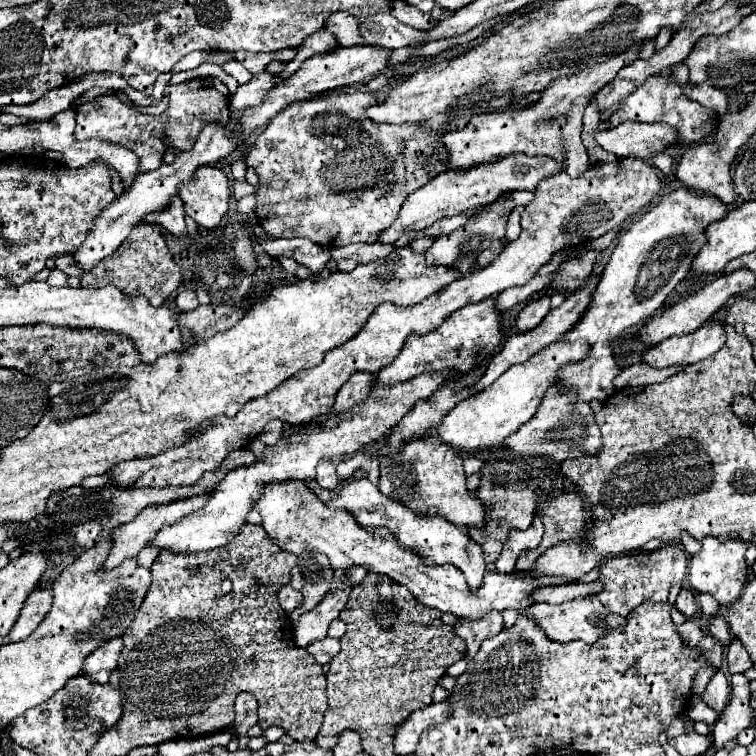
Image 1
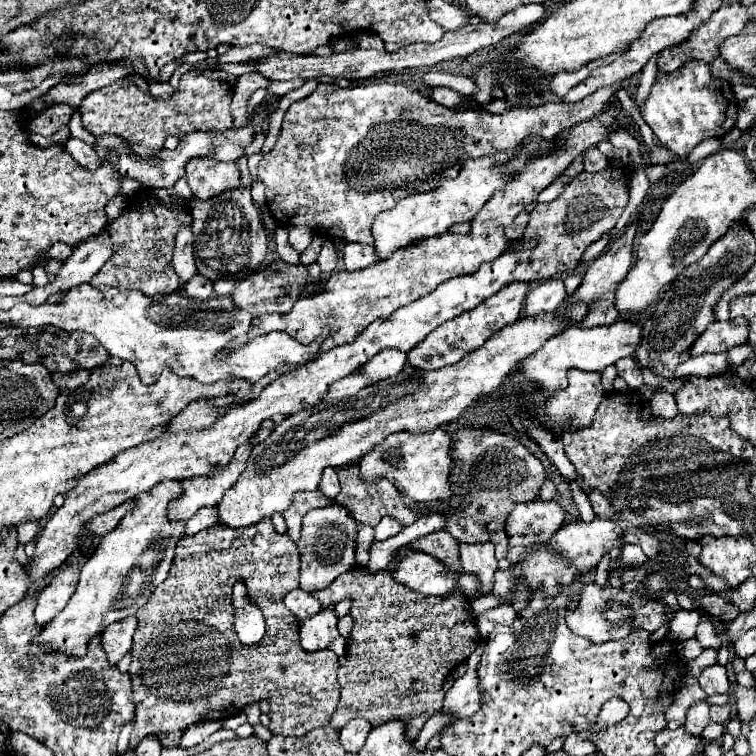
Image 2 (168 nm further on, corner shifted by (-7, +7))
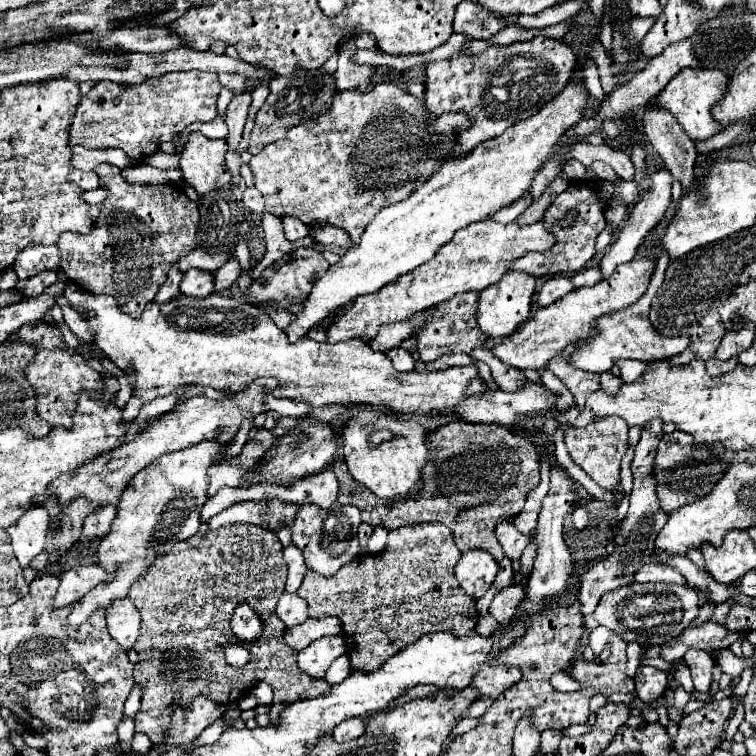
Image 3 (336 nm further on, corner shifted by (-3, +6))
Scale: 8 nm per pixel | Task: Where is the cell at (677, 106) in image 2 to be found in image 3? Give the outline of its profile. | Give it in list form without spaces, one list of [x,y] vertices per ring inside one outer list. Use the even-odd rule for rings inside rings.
[[[685,68],[681,70],[665,90],[661,90],[659,96],[655,96],[653,104],[661,106],[663,110],[669,110],[679,126],[685,130],[689,138],[707,140],[715,134],[719,134],[721,124],[713,118],[711,108],[721,100],[721,94],[725,94],[725,82],[729,82],[729,76],[723,70],[709,70],[709,68]]]

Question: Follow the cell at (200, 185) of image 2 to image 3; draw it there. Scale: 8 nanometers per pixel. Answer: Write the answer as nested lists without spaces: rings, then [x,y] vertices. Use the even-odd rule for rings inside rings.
[[[201,132],[189,134],[189,140],[181,152],[181,172],[185,182],[195,188],[197,194],[219,190],[231,180],[225,166],[225,152],[225,140],[211,140]]]

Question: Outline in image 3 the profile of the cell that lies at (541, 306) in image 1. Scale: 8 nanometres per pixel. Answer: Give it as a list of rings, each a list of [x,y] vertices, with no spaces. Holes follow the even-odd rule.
[[[553,276],[543,282],[541,290],[537,292],[537,306],[549,306],[569,294],[573,290],[573,284],[567,276]]]

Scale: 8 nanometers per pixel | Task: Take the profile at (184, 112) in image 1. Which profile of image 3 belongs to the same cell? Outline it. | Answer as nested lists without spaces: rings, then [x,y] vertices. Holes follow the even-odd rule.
[[[191,70],[185,72],[173,72],[149,80],[137,86],[127,84],[115,84],[115,82],[97,82],[79,102],[77,114],[73,118],[73,126],[69,130],[69,144],[81,144],[85,148],[121,148],[129,158],[139,160],[143,156],[155,154],[159,150],[161,142],[169,142],[175,136],[179,136],[189,124],[193,122],[211,122],[217,116],[217,96],[219,96],[221,84],[215,73]]]

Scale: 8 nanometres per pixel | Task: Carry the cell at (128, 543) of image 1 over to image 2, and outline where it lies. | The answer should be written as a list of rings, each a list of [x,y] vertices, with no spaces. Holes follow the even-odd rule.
[[[245,441],[237,451],[229,465],[217,467],[203,477],[191,477],[183,481],[183,495],[169,505],[169,519],[171,521],[187,521],[191,519],[201,507],[217,505],[225,491],[235,485],[237,477],[245,469],[253,445]]]

